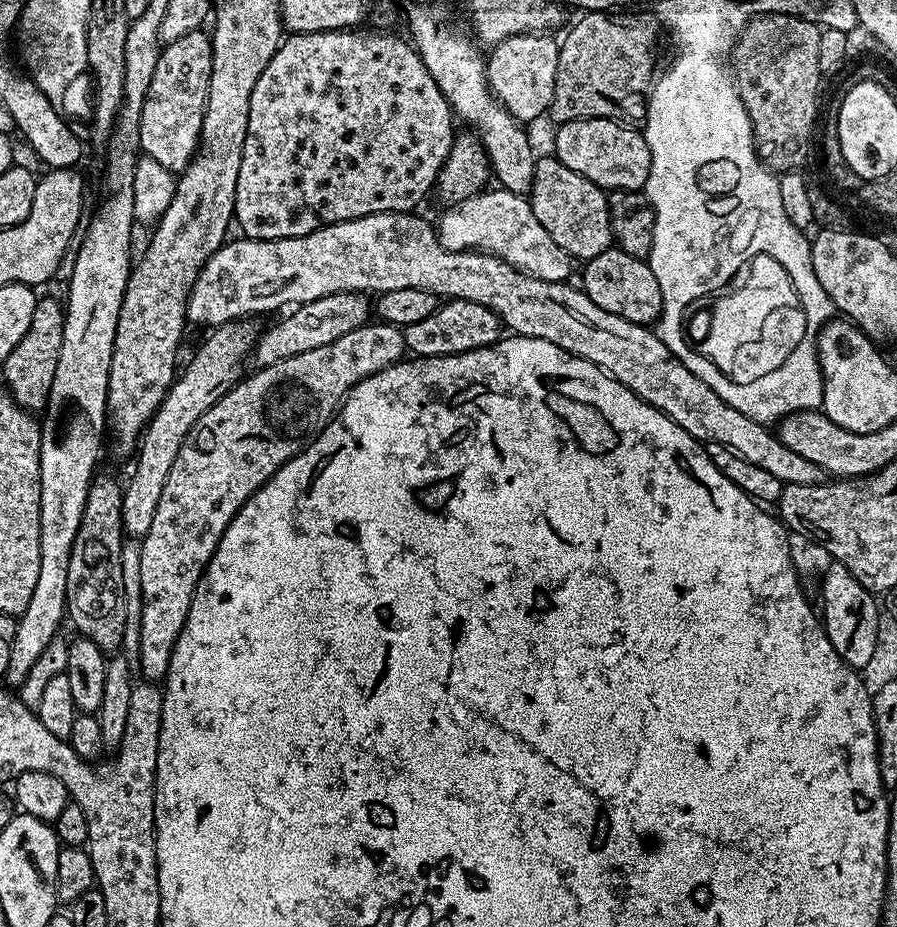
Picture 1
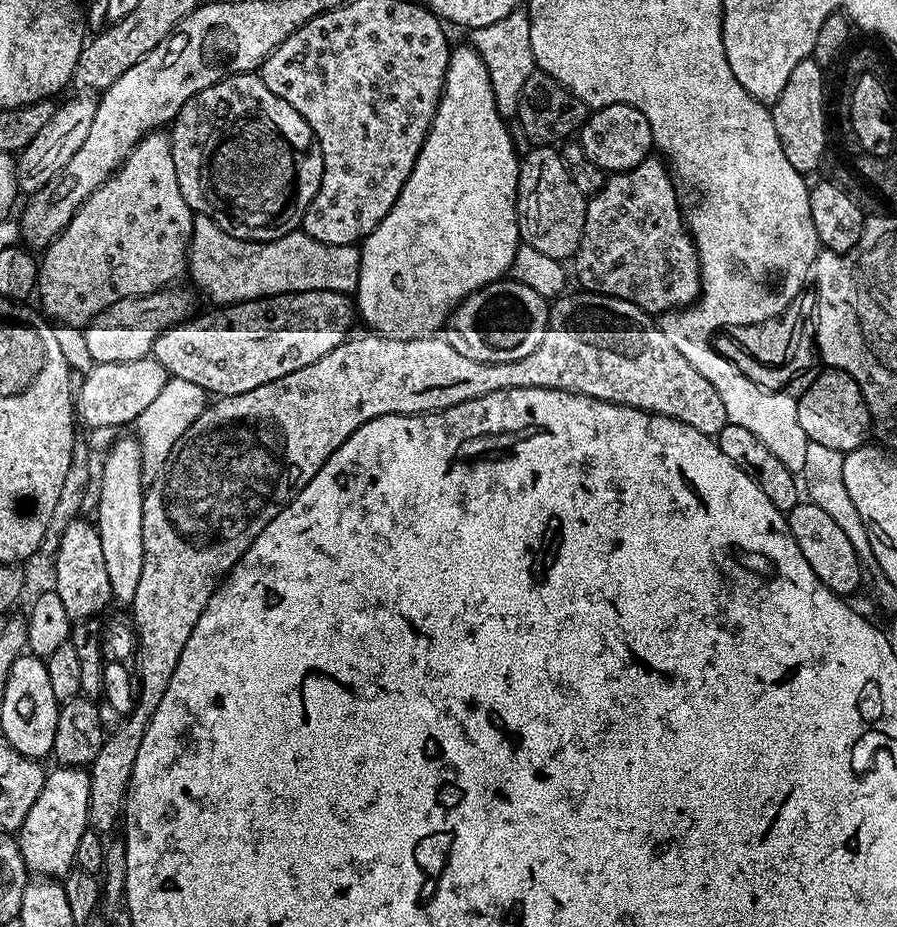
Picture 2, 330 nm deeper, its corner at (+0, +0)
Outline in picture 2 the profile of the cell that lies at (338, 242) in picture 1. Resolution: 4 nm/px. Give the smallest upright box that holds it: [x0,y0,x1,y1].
[83,286,193,364]

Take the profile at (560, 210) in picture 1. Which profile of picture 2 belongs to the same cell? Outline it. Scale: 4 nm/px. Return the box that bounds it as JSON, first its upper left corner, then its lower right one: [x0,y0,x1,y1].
[516,146,588,262]

